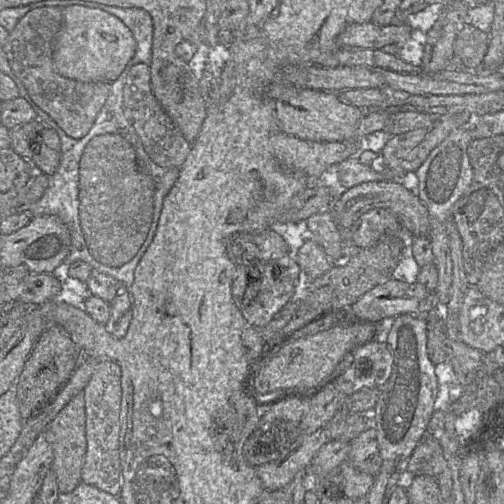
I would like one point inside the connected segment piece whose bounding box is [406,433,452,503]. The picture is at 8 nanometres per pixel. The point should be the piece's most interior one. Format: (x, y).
(428, 458)

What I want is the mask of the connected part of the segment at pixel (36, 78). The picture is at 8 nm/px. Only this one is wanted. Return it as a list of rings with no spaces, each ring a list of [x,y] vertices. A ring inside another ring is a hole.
[[[47,6],[27,12],[3,45],[8,63],[31,99],[74,139],[84,137],[93,125],[109,93],[111,83],[81,82],[61,76],[54,68],[53,46],[63,24],[62,8]]]

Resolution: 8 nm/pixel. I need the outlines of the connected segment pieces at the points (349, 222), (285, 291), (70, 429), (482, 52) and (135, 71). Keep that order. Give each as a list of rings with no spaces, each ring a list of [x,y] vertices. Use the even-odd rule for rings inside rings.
[[[375,181],[356,185],[345,190],[339,199],[331,202],[331,215],[340,231],[349,230],[355,221],[365,212],[374,208],[390,210],[400,221],[403,228],[411,236],[428,237],[429,214],[427,207],[421,202],[416,193],[407,190],[394,181]]]
[[[260,262],[261,278],[258,278],[254,265],[238,265],[237,271],[232,281],[232,298],[235,305],[241,311],[248,325],[255,328],[262,328],[269,323],[273,316],[287,304],[294,295],[295,285],[292,280],[281,280],[274,275],[271,262]],[[250,272],[252,283],[250,283]]]
[[[80,392],[59,411],[44,430],[44,436],[53,449],[51,470],[56,475],[59,493],[70,493],[81,482],[81,470],[87,447],[85,423],[85,400],[83,392]]]
[[[466,26],[457,34],[454,42],[454,57],[468,69],[482,66],[487,54],[490,34],[487,35],[473,26]]]
[[[137,63],[131,67],[123,89],[125,115],[134,127],[150,159],[161,167],[180,168],[190,149],[189,143],[163,110],[151,89],[150,65]]]

